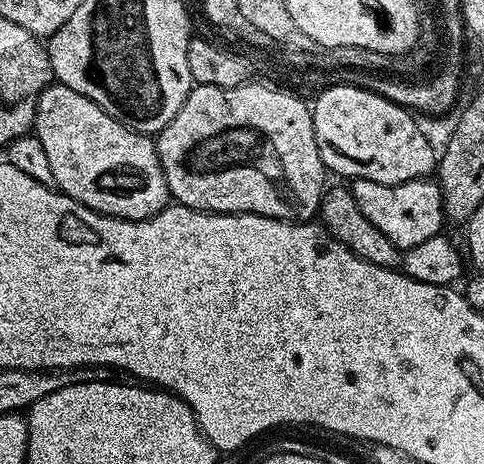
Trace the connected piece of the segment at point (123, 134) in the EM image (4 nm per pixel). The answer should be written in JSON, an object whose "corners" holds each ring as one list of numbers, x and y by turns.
{"corners":[[52,82,39,95,33,133,49,156,54,186,97,213,118,219,152,219,172,202,156,140,121,125,64,83]]}

